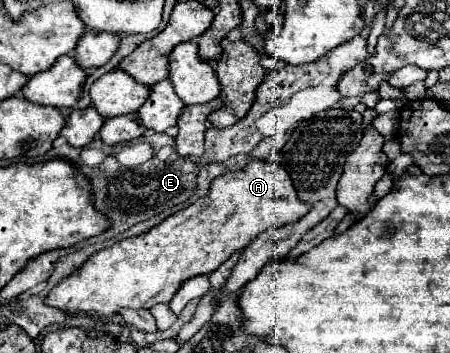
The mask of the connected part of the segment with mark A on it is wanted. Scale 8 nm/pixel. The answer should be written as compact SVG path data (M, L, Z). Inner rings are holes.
M252 159L244 171L230 171L216 177L210 183L210 189L196 203L176 211L160 225L152 227L148 233L122 239L112 247L94 253L74 275L66 277L58 287L52 289L46 303L58 307L66 313L86 313L94 317L110 317L120 311L120 307L130 309L150 309L156 303L166 303L178 291L182 281L194 275L206 275L218 269L234 251L242 251L252 239L256 239L262 231L270 227L282 227L284 223L292 223L308 211L306 205L300 205L296 189L288 173L274 163Z

